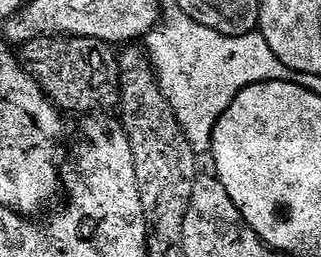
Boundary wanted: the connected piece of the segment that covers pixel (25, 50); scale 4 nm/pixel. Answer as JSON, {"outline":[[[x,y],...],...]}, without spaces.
{"outline":[[[54,36],[52,38],[37,38],[34,42],[26,42],[20,47],[19,58],[24,69],[36,78],[41,89],[53,101],[53,105],[62,111],[89,110],[85,112],[109,112],[118,105],[121,97],[120,64],[114,47],[108,42],[91,40],[90,38],[66,38]]]}

